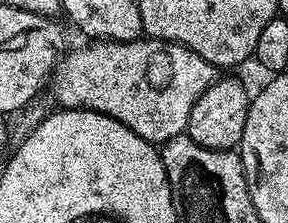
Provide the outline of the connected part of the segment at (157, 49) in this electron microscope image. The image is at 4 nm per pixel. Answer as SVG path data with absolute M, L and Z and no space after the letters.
M141 38L138 40L97 40L88 42L85 48L76 48L73 52L65 51L56 61L50 77L52 96L61 109L86 108L90 112L101 112L103 116L113 116L122 122L138 138L151 144L162 146L175 136L185 135L190 110L218 72L206 58L200 57L192 49L173 41Z

